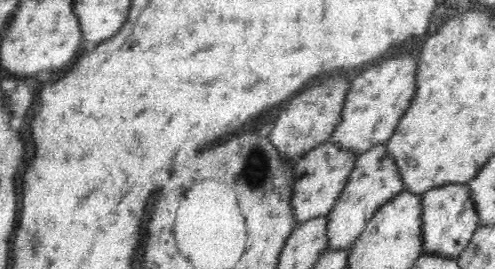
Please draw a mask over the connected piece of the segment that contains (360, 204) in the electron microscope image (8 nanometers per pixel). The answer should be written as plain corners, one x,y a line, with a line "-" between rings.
385,143
373,146
371,150
361,153
356,158
355,166
349,175
347,184
337,202
335,202
331,213
328,214
329,249
349,250
356,238
363,232
367,221
373,218
373,214
403,190
403,179
401,173
399,173
399,167
395,164
395,159
387,153

